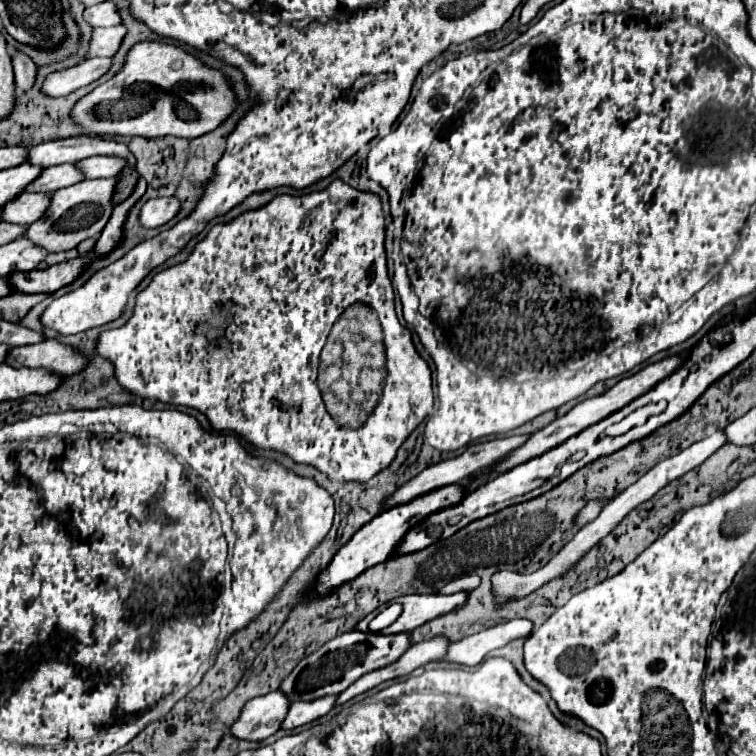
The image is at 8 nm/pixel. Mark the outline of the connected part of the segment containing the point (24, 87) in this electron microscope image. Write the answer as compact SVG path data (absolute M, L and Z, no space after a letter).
M14 51L12 53L12 65L14 65L16 89L18 91L28 91L34 83L34 77L36 77L34 61L28 55L24 55L22 51Z

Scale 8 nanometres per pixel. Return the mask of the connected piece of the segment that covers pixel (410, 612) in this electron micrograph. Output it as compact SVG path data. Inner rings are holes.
M458 591L454 595L442 595L442 593L404 595L404 597L398 597L396 601L404 605L404 611L382 633L408 633L408 631L414 631L416 627L462 607L468 601L468 591Z

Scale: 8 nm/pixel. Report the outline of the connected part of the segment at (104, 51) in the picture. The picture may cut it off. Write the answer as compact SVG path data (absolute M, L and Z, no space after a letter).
M122 25L108 27L108 29L94 29L92 39L88 43L86 59L90 59L90 57L112 57L116 53L116 49L120 47L124 33L126 33L126 29Z

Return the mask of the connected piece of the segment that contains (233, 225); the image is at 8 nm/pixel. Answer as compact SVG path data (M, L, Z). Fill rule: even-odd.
M334 179L328 189L314 191L306 197L276 195L258 209L246 211L228 223L214 225L208 235L194 245L186 261L156 273L150 285L138 293L128 323L98 335L96 353L112 361L116 381L138 397L194 407L206 415L214 431L234 431L254 449L280 451L294 463L312 465L330 481L366 483L366 479L372 479L392 463L404 439L434 413L430 365L416 351L410 329L400 325L394 311L394 289L386 267L384 235L386 221L380 197L370 191L354 189L342 179ZM228 299L234 301L232 323L222 323L220 327L226 331L230 349L212 347L202 351L206 341L194 337L196 325L210 321L212 327L218 327L216 305ZM354 301L364 301L378 311L384 329L388 377L384 395L368 421L360 429L342 429L322 403L316 375L318 357L334 321Z

